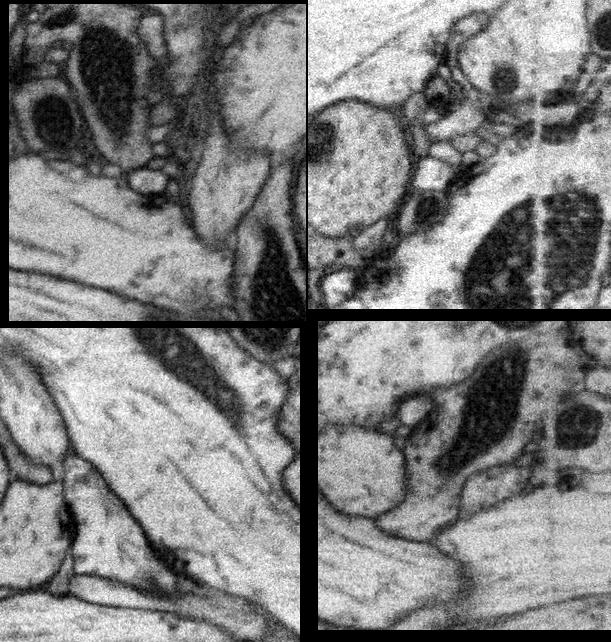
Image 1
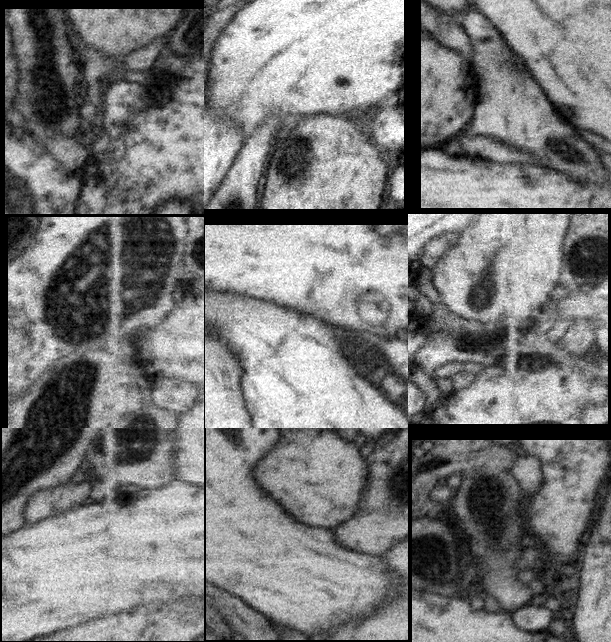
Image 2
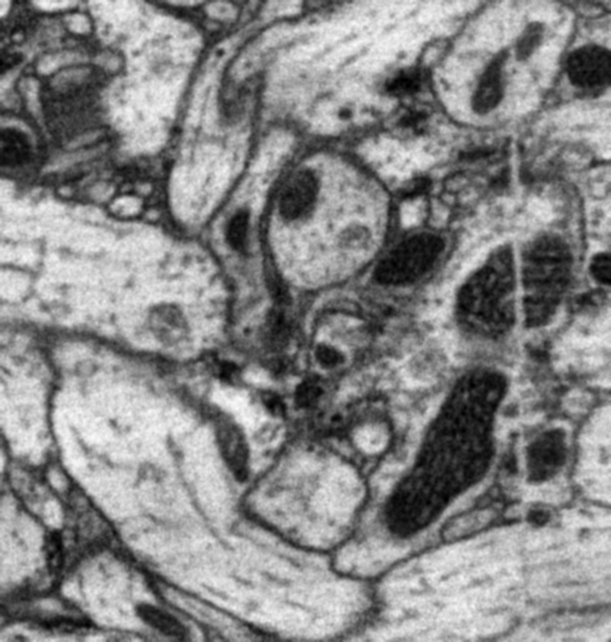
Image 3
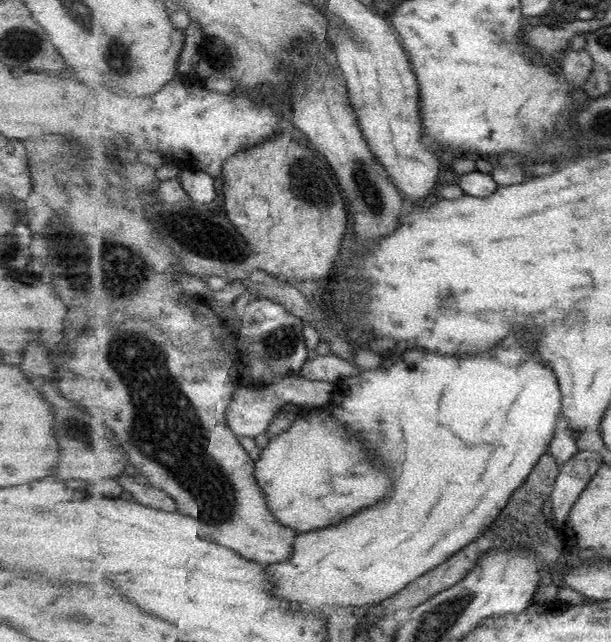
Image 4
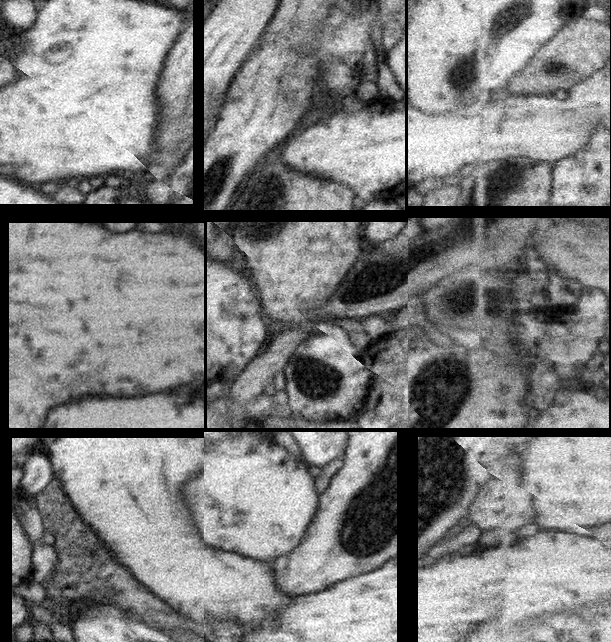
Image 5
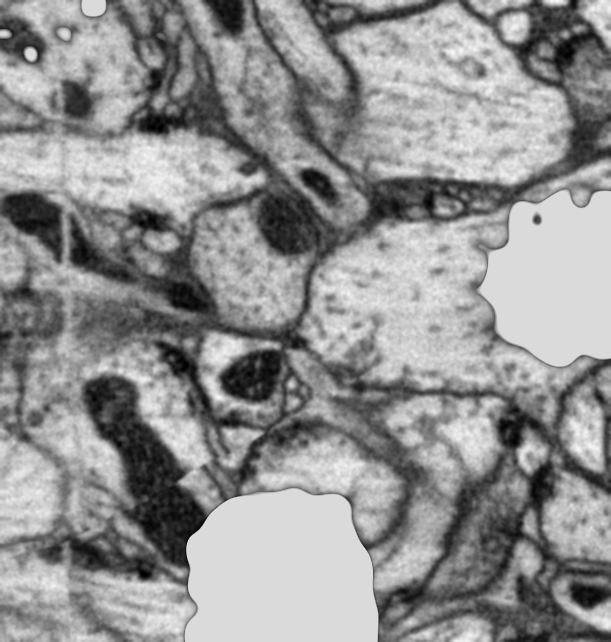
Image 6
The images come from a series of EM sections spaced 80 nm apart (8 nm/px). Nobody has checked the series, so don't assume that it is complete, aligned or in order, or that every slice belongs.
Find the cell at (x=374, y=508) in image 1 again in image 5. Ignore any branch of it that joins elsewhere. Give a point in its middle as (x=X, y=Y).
(x=248, y=496)

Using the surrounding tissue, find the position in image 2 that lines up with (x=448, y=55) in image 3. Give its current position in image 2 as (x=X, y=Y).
(x=448, y=244)

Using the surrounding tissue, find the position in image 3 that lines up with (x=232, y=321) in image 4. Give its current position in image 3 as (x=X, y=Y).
(x=384, y=350)

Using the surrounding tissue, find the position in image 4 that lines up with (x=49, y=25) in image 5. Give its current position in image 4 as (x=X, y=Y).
(x=515, y=18)

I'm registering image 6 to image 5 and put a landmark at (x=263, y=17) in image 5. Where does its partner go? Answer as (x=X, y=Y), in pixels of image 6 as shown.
(x=272, y=35)

